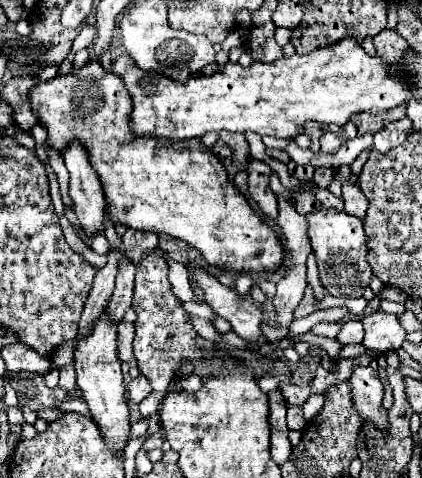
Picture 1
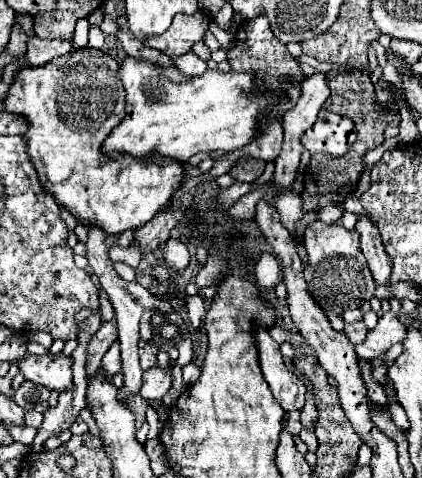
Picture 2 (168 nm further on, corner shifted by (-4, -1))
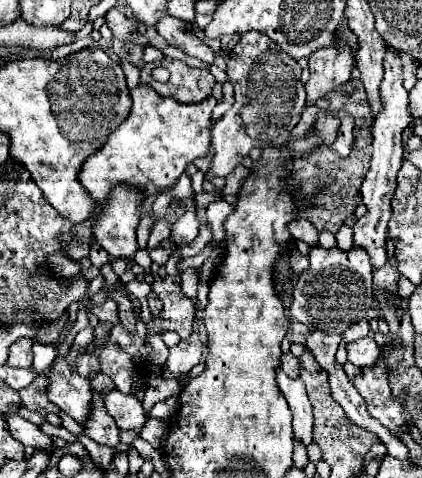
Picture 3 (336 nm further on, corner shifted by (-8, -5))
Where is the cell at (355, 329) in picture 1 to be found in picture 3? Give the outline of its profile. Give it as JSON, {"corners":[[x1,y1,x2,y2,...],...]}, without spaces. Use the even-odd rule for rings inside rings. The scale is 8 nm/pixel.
{"corners":[[362,319,362,321,358,321,358,323,354,323,348,331,344,331,344,341,356,341,356,339,362,339,362,337,368,337,370,335,370,325,368,325,368,321,366,319]]}

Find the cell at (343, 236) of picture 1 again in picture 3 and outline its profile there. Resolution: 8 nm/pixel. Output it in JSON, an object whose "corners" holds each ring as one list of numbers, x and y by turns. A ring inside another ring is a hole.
{"corners":[[314,245,310,249,308,259,310,267,300,273,300,279,294,287,294,301,290,305,290,315,310,329,342,335,350,325,366,317,374,301,370,257,362,247,342,251,338,247,324,249,322,245]]}

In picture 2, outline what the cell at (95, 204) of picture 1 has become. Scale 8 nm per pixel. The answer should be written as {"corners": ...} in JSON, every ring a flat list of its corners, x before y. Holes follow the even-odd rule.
{"corners":[[92,227,88,231,88,241,86,241,86,249,88,249,88,263,94,271,94,275,100,281,100,287,106,291,108,301,114,307,114,317,118,323,118,341,122,347,122,375,124,375,124,385,120,389,120,403,132,403,132,399,138,395,140,387,142,387,142,369,138,363,138,341,140,341,140,317,144,311,148,309,159,309,163,313,174,311,172,305,162,299,156,299,148,289,144,289,140,283,128,283,124,281,112,267,112,261,108,257,108,247,106,247,106,235,104,231,98,231,96,227]]}

